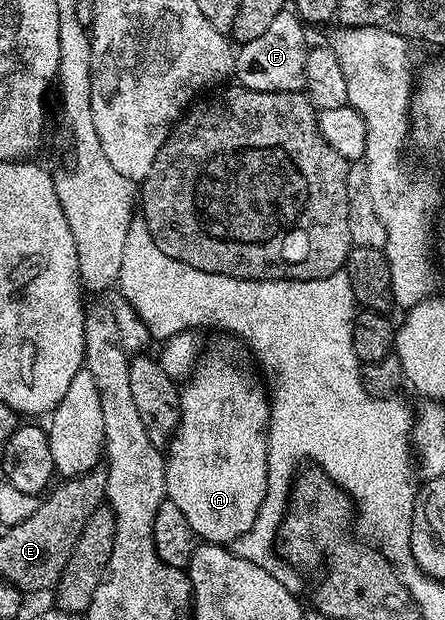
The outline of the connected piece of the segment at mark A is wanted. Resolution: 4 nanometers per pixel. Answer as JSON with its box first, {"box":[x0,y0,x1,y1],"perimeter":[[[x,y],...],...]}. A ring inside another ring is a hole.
{"box":[165,352,271,545],"perimeter":[[[213,352],[196,363],[194,372],[179,393],[181,418],[175,437],[165,449],[167,469],[167,499],[181,509],[189,526],[200,541],[230,545],[253,522],[259,513],[267,489],[267,427],[271,421],[271,405],[266,391],[247,381],[247,376],[235,364]]]}

